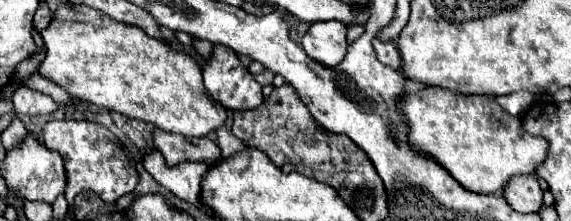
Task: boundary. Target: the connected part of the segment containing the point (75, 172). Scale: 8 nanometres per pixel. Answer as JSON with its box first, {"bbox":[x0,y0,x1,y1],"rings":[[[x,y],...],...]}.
{"bbox":[43,120,139,204],"rings":[[[51,120],[43,126],[43,144],[49,150],[59,152],[65,162],[65,172],[67,172],[65,198],[69,200],[69,204],[83,190],[91,190],[103,202],[115,204],[121,196],[133,192],[139,182],[135,160],[123,148],[119,138],[113,136],[101,124],[95,124],[89,120],[81,120],[81,122],[79,120]]]}

